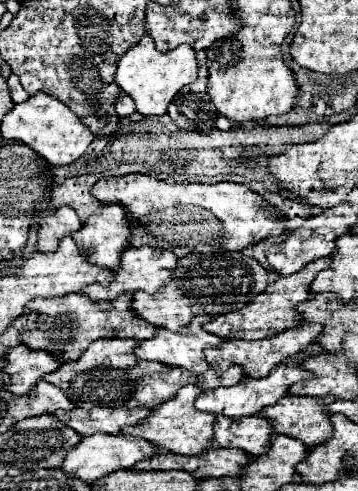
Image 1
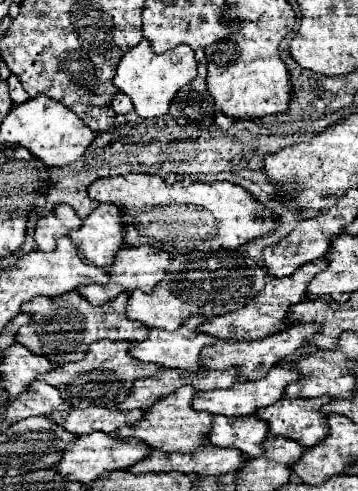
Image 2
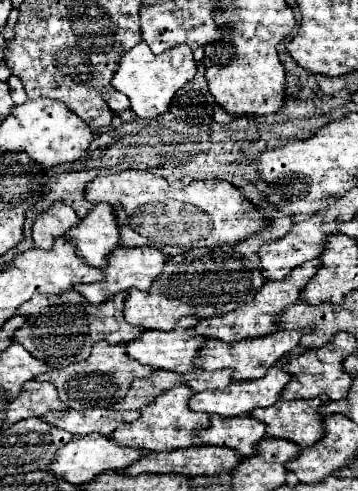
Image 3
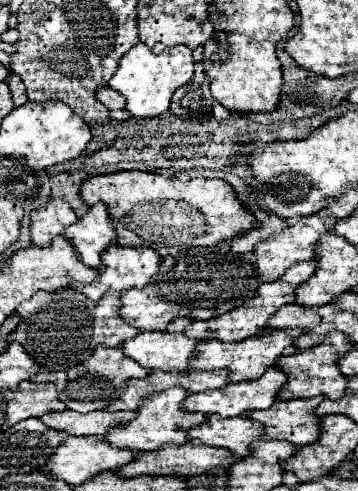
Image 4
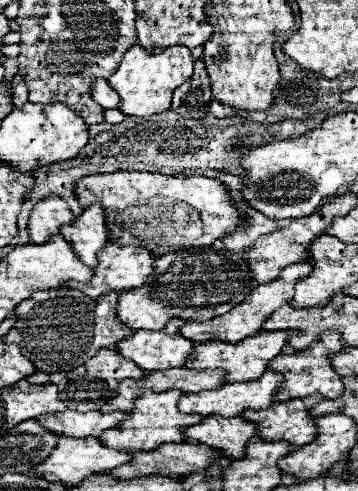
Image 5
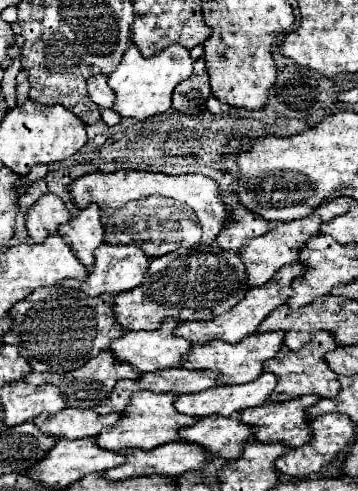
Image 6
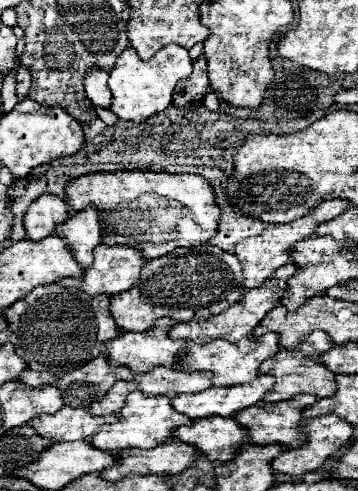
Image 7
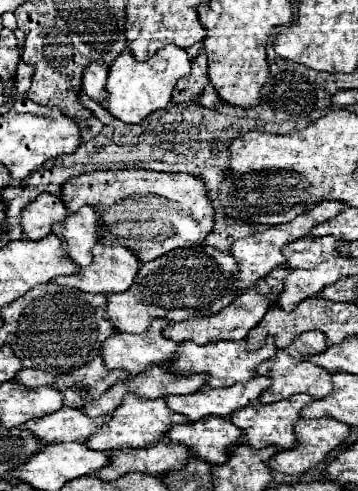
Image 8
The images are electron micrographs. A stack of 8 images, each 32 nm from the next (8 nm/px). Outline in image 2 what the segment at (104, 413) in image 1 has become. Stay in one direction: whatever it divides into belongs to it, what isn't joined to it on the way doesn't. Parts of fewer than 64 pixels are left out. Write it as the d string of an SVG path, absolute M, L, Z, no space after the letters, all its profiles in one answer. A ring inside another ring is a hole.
M72 408L70 412L52 412L50 418L70 432L92 434L92 432L104 432L116 436L118 428L122 424L136 424L144 416L144 410L110 410L110 408L88 408L78 410Z

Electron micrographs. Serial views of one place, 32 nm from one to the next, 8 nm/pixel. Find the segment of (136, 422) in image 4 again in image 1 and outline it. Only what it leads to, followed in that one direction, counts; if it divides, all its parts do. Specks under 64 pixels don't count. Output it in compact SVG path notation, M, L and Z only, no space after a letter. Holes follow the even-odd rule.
M186 384L184 388L178 390L176 398L164 402L162 406L158 406L152 416L132 428L124 428L124 434L130 434L130 436L138 436L138 438L144 438L148 442L154 442L158 448L162 450L168 450L168 452L174 452L174 454L188 454L188 456L194 456L194 454L200 454L200 452L206 452L210 446L214 446L214 422L216 422L216 416L210 414L210 412L202 412L202 410L196 410L194 408L194 400L202 394L202 388L198 388L196 384Z

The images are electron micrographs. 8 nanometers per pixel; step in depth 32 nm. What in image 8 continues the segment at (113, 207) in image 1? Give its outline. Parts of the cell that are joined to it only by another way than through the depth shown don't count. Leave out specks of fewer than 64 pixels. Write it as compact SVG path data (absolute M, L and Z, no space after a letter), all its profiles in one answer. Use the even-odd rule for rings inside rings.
M84 206L70 214L64 222L56 222L52 232L64 240L64 250L80 266L92 264L92 248L98 242L98 216L92 206Z

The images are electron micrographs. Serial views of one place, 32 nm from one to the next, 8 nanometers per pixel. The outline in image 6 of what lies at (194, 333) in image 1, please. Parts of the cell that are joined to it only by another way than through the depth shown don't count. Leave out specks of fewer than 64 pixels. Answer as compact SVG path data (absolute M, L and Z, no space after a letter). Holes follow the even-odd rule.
M166 320L160 330L152 332L128 332L110 348L116 358L134 364L138 372L178 368L190 352L190 342L180 336L174 336L174 322L176 320Z

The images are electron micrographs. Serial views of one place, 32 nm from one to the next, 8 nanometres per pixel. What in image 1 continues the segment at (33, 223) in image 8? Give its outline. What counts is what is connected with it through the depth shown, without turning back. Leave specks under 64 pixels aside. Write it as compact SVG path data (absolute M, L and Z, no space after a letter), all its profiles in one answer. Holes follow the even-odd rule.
M70 206L58 208L56 214L44 218L38 228L38 250L40 252L56 252L60 238L82 228L78 214Z

